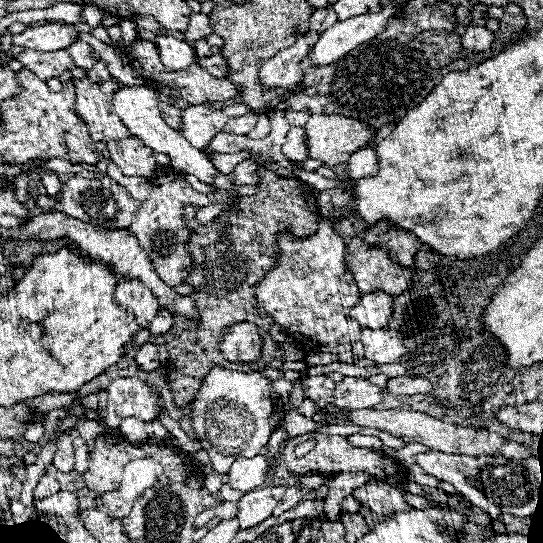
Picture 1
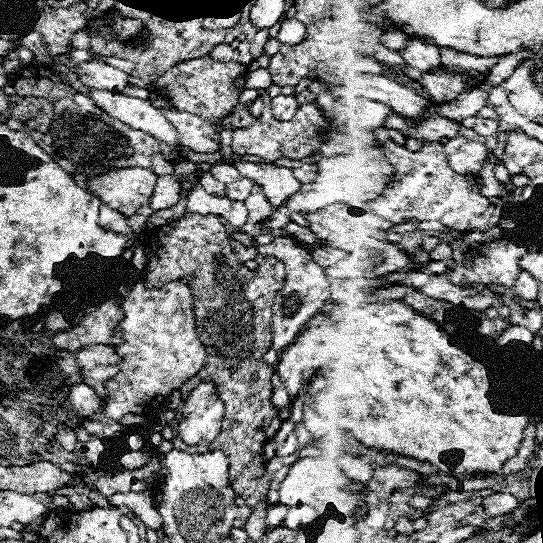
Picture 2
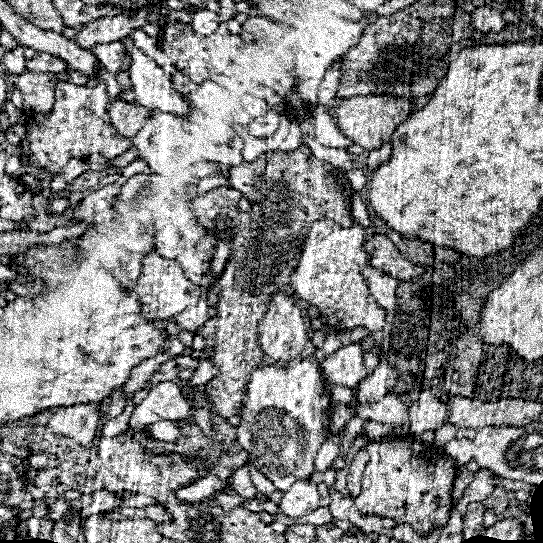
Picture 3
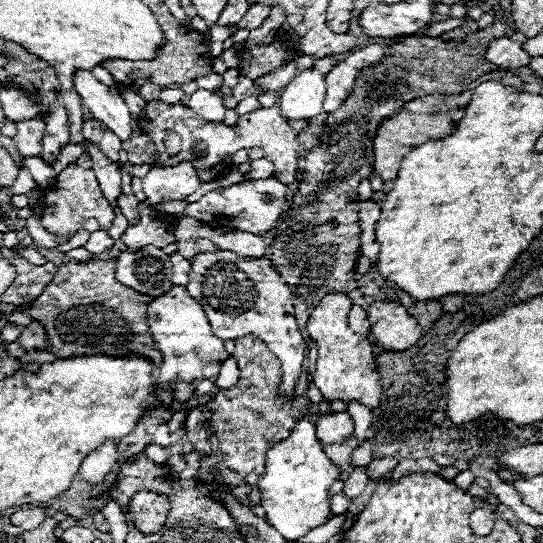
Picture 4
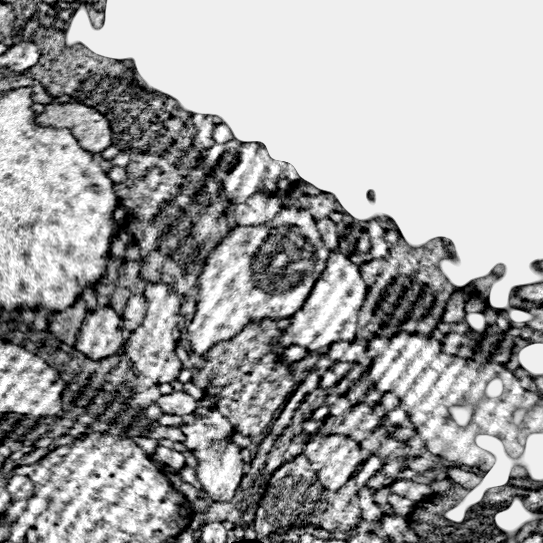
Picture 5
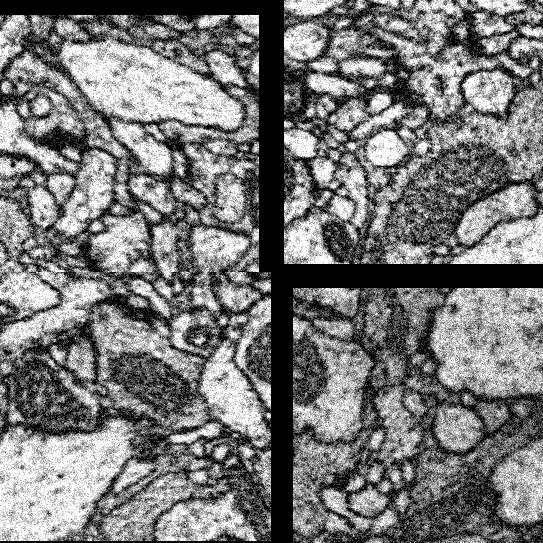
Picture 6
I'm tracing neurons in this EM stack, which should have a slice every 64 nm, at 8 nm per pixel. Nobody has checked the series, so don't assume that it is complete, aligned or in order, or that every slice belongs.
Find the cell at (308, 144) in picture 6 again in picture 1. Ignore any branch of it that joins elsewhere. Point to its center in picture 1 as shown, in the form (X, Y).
(176, 54)

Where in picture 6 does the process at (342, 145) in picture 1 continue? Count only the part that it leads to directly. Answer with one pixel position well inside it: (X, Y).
(512, 203)

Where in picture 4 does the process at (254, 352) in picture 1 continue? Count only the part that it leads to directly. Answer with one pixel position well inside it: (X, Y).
(245, 296)

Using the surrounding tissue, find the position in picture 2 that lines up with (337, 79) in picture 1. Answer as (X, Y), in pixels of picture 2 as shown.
(129, 139)

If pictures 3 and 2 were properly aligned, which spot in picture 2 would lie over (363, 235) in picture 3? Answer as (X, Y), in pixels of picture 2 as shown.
(128, 307)

